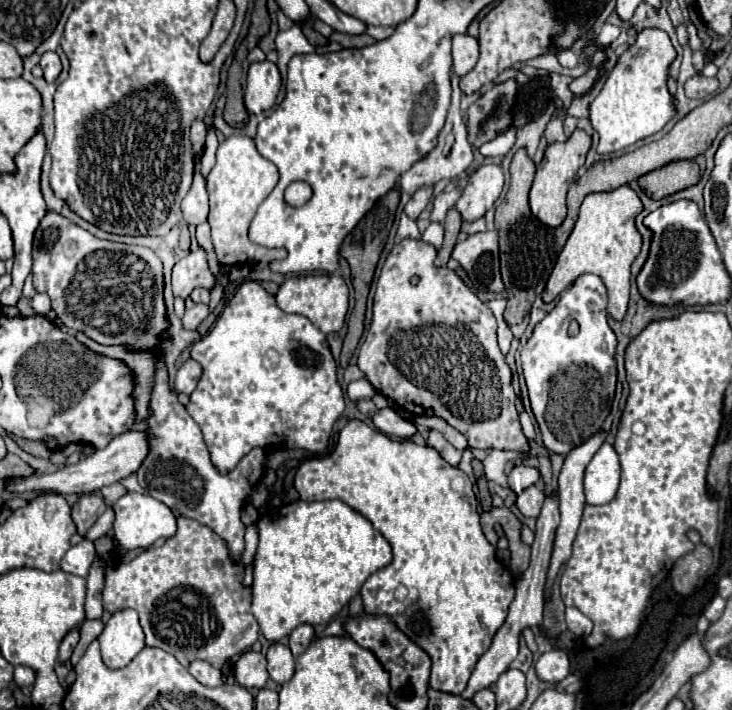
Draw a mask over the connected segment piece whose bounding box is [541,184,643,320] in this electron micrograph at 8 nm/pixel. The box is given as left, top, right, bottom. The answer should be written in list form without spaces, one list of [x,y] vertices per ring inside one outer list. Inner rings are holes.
[[[627,184],[621,188],[615,188],[611,192],[593,192],[585,196],[579,218],[575,222],[575,228],[565,242],[557,264],[547,280],[547,286],[543,290],[543,302],[555,300],[565,288],[571,286],[571,282],[583,274],[591,272],[603,278],[607,292],[609,292],[609,306],[607,312],[615,320],[621,320],[627,310],[629,302],[629,276],[631,276],[631,264],[637,258],[641,250],[641,236],[635,228],[635,216],[641,212],[643,204],[635,190],[631,190]]]

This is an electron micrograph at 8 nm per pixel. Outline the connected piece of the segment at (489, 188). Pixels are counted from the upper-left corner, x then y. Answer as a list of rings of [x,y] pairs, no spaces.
[[[483,164],[469,176],[463,194],[455,204],[463,220],[477,220],[493,206],[503,190],[503,178],[499,164]]]

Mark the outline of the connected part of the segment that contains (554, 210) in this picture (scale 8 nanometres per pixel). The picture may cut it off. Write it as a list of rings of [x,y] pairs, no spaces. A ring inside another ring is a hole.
[[[575,130],[565,142],[553,142],[547,146],[545,156],[541,164],[537,166],[537,174],[529,192],[529,206],[535,218],[539,218],[547,226],[559,226],[565,220],[567,208],[565,208],[565,194],[575,178],[577,170],[585,164],[585,156],[591,148],[591,136],[585,130]]]

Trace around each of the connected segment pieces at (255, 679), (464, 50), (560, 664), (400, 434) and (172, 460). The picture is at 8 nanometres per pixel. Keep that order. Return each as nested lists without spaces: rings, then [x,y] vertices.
[[[253,650],[243,652],[235,664],[235,678],[245,688],[263,688],[269,678],[265,656]]]
[[[457,34],[453,36],[453,72],[457,76],[465,76],[479,58],[479,46],[477,38],[469,34]]]
[[[551,650],[539,656],[535,662],[537,678],[549,684],[559,684],[569,674],[569,658],[563,650]]]
[[[381,408],[373,414],[373,424],[375,428],[379,428],[383,434],[387,436],[397,436],[397,438],[409,438],[411,434],[415,434],[415,424],[401,418],[393,408]]]
[[[159,364],[157,370],[157,384],[153,388],[151,400],[151,416],[149,416],[149,456],[141,464],[137,476],[139,484],[145,492],[153,498],[161,500],[175,516],[195,518],[197,522],[209,526],[215,534],[227,540],[229,552],[233,556],[241,556],[243,552],[243,534],[245,524],[241,522],[239,514],[241,508],[247,504],[251,490],[261,480],[265,470],[265,450],[253,448],[249,454],[241,458],[233,472],[221,474],[217,472],[215,464],[211,462],[207,444],[203,440],[199,424],[187,414],[185,406],[179,404],[177,394],[169,390],[167,384],[167,370]]]

